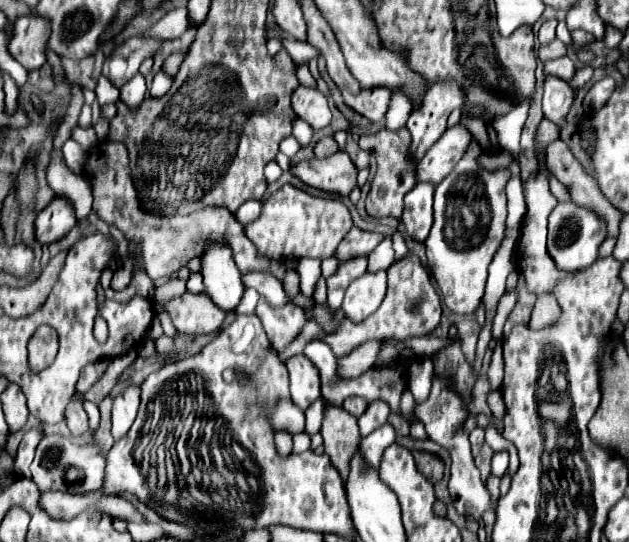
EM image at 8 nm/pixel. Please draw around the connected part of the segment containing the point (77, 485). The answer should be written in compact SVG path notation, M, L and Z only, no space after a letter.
M47 435L37 447L35 459L31 463L31 475L37 487L43 491L67 491L73 495L89 495L101 489L105 463L107 463L107 453L101 451L97 443L75 445L69 443L65 437Z

